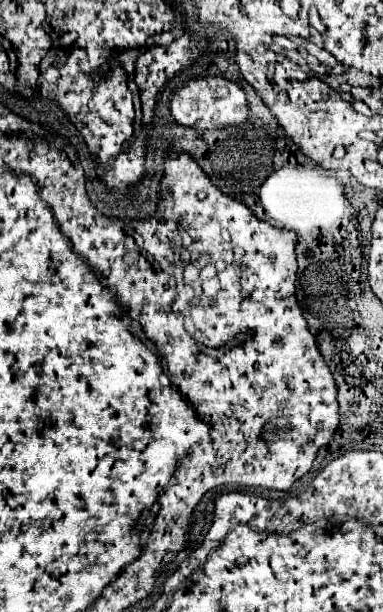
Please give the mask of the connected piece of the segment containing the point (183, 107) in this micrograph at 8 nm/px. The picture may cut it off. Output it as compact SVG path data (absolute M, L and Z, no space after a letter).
M192 76L184 84L180 84L170 96L170 112L184 126L212 130L246 122L248 104L244 90L224 76Z

